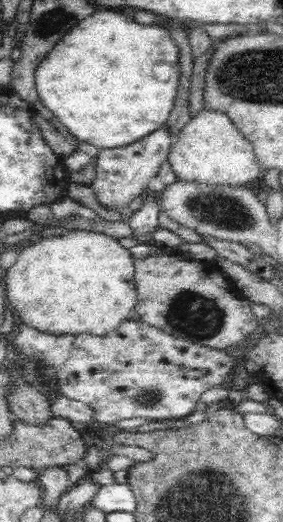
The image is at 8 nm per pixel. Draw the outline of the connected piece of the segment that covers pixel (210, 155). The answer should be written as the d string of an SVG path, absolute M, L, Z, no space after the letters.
M203 108L181 130L167 157L180 181L251 185L262 176L262 167L254 153L252 142L240 134L233 121L216 110Z

